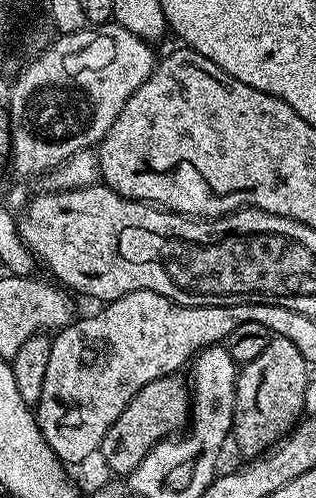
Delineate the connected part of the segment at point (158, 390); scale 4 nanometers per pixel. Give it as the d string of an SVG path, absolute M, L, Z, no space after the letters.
M181 375L160 377L147 387L143 387L127 403L123 415L111 423L107 435L103 439L99 450L99 457L105 460L105 465L113 473L128 475L135 467L139 467L141 460L149 454L152 445L158 445L164 438L176 434L181 420L188 418L191 413L191 389Z

